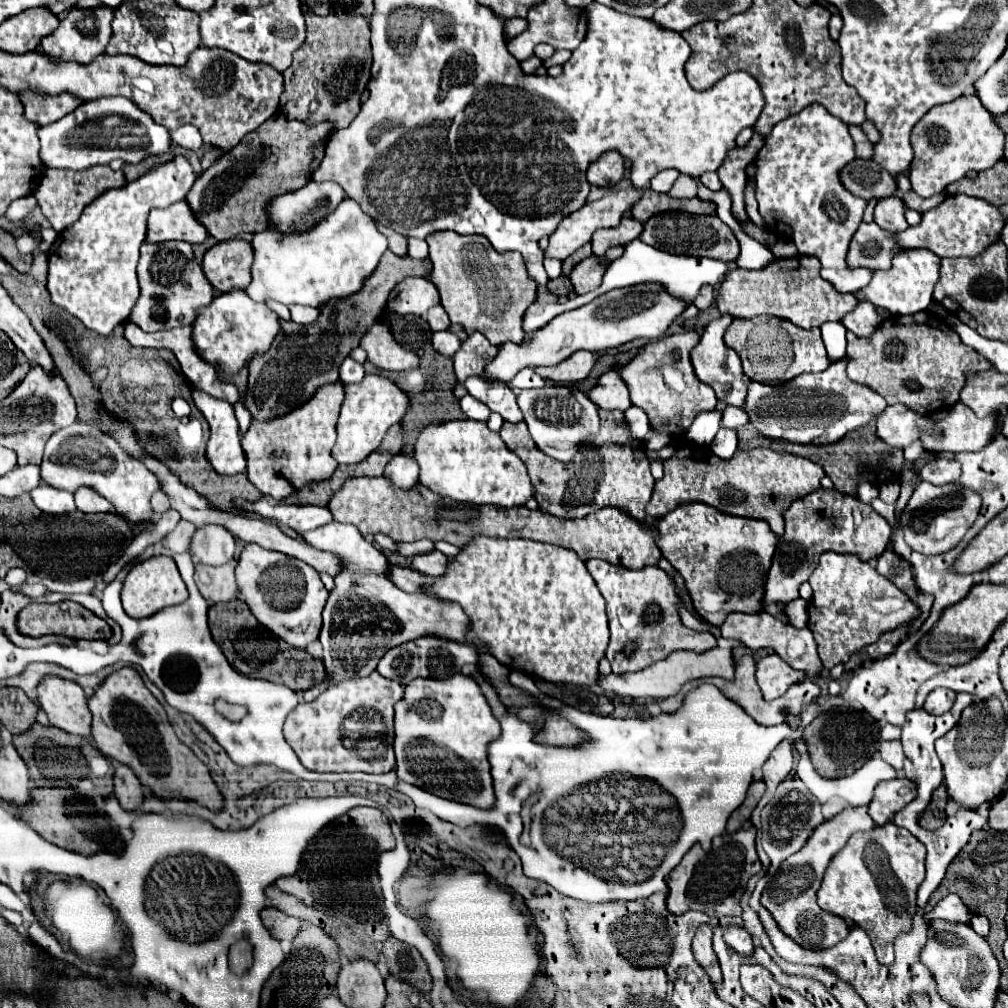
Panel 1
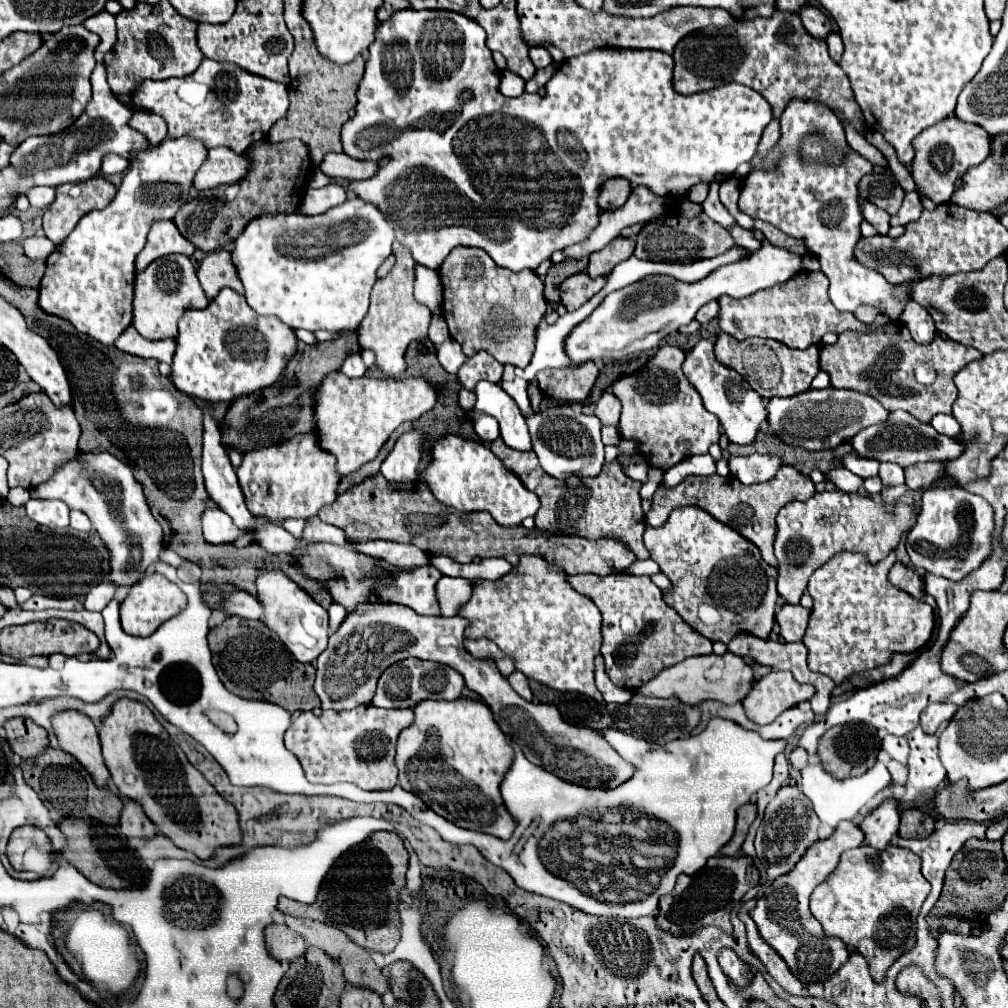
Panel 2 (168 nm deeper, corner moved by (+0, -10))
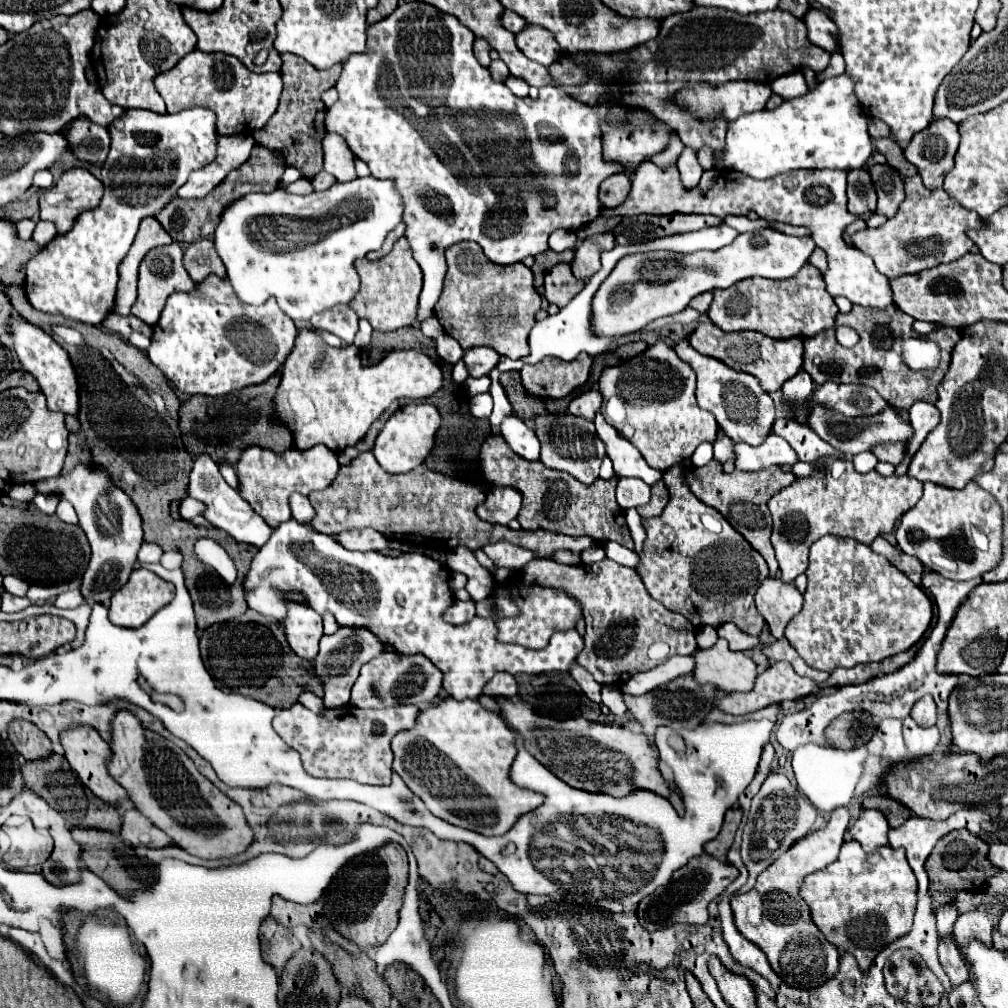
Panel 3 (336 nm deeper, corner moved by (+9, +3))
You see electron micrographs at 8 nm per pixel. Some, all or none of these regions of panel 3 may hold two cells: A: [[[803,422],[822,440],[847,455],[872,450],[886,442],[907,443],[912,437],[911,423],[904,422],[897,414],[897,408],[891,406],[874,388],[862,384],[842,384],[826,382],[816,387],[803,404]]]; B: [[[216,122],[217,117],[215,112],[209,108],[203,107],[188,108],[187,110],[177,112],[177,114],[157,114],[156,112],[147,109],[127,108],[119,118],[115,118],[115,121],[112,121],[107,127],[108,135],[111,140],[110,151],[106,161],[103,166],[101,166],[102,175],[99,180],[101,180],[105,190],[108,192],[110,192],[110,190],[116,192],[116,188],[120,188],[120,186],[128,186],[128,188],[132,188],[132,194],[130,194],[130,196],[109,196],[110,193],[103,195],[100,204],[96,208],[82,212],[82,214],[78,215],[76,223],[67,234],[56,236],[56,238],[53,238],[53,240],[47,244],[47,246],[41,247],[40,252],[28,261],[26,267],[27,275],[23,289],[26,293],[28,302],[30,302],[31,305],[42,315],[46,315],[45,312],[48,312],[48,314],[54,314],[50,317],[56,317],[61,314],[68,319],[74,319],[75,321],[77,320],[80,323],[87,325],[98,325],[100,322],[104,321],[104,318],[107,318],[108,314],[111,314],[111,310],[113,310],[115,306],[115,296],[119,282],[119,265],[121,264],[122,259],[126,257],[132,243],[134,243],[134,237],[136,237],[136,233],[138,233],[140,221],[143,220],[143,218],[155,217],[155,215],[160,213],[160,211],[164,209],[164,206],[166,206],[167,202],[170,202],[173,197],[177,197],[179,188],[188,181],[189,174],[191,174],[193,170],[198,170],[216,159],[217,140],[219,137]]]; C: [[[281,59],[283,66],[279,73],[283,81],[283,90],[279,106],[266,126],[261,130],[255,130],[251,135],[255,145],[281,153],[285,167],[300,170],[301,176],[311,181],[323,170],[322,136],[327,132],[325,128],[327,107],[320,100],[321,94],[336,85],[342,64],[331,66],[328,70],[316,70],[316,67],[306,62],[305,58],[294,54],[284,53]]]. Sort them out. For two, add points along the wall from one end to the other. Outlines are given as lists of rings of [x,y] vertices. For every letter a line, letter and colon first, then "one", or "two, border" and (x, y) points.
A: two, border (890, 406), (873, 415), (849, 416), (817, 403), (804, 414)
B: one
C: one

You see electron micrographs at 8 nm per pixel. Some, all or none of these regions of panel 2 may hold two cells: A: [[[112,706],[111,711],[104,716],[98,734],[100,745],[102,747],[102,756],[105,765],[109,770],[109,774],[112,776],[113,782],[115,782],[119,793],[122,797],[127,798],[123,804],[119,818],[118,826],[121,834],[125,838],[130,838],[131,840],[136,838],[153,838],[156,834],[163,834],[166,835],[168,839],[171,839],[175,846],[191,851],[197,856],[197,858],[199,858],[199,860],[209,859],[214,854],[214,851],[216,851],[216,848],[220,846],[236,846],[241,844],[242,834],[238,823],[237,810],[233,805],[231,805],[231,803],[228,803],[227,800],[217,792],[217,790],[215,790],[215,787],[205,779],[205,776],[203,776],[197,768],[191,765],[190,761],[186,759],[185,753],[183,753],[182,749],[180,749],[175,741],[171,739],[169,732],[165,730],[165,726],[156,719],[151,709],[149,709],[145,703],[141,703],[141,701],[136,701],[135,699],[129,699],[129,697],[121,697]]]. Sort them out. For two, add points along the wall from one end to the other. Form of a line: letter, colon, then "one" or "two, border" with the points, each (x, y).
A: two, border (127, 798), (136, 800), (142, 806), (144, 814), (157, 828), (158, 833)

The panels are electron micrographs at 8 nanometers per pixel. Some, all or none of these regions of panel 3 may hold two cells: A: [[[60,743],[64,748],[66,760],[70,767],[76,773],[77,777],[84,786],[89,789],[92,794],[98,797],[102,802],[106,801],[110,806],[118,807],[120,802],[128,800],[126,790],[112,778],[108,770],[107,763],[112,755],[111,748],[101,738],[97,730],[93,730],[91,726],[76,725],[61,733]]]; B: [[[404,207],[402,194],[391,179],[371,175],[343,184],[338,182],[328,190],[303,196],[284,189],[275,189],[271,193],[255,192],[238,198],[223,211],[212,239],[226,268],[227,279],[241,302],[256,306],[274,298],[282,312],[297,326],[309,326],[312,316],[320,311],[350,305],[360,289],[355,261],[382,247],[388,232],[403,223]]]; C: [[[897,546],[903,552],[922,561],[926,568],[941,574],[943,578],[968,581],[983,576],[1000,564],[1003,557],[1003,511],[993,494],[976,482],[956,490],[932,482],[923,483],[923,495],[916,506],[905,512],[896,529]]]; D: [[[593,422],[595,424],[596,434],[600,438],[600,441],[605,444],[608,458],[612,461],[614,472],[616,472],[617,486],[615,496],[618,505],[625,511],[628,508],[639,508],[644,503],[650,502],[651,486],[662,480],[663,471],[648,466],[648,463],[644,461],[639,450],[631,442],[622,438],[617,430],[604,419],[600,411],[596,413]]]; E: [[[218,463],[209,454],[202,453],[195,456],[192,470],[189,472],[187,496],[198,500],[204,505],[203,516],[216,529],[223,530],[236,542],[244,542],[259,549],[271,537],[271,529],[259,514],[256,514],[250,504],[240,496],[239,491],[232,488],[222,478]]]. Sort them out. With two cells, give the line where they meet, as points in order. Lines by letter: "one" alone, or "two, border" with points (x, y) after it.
A: one
B: one
C: one
D: two, border (617, 478), (624, 476), (639, 477), (650, 487)
E: one

